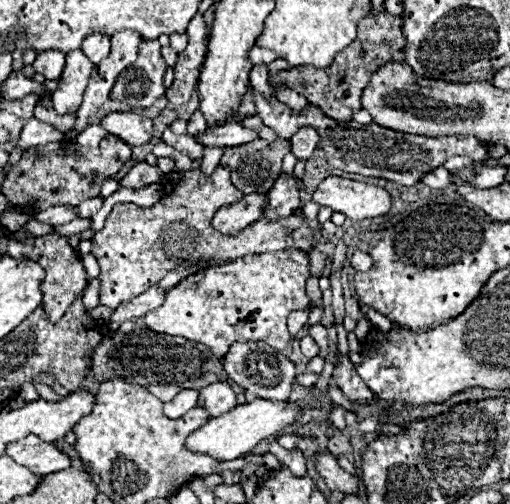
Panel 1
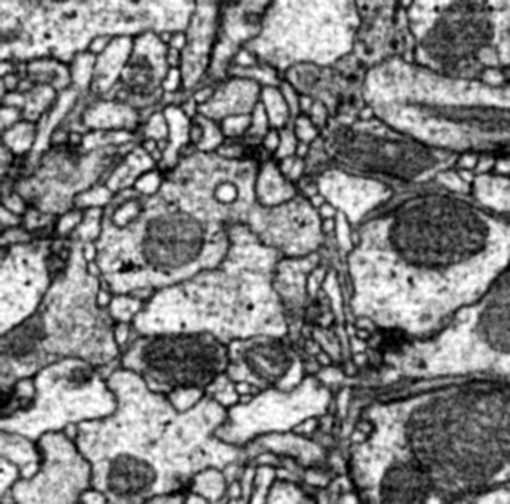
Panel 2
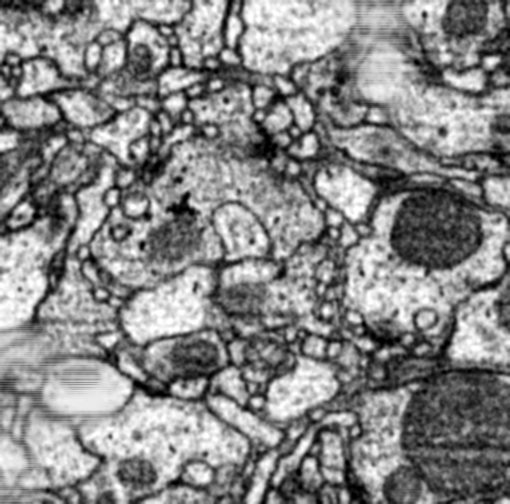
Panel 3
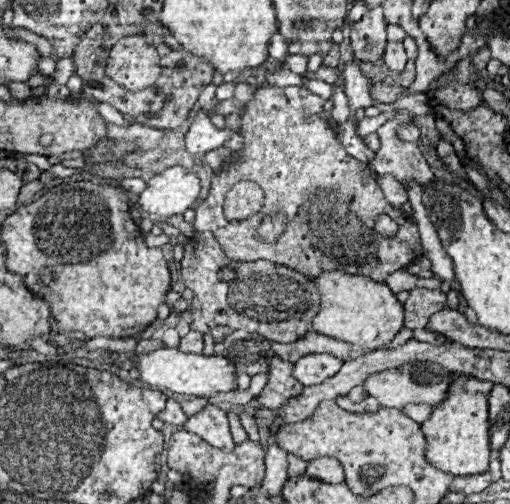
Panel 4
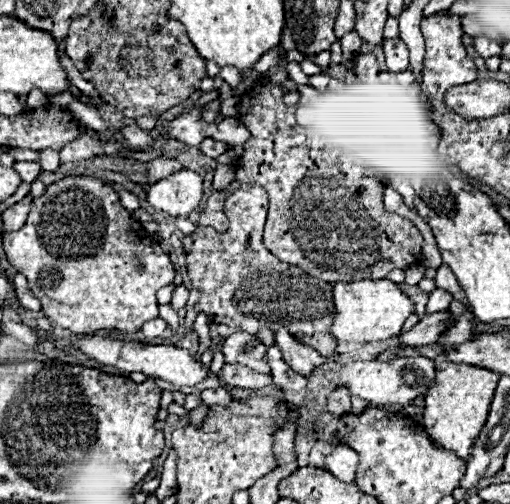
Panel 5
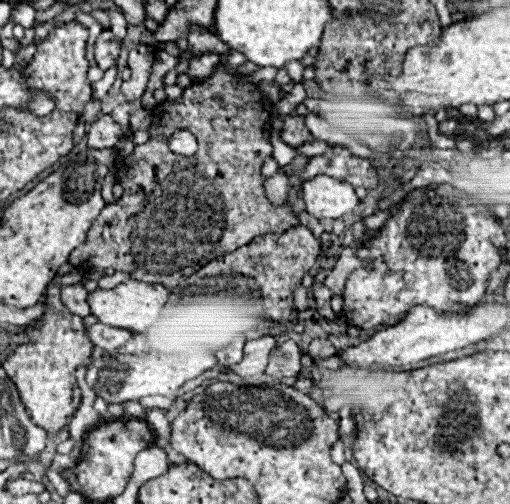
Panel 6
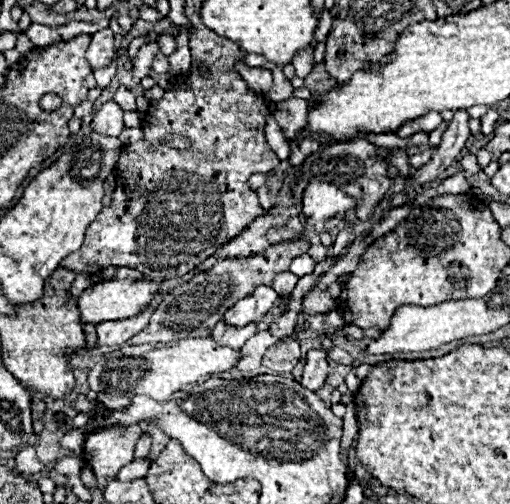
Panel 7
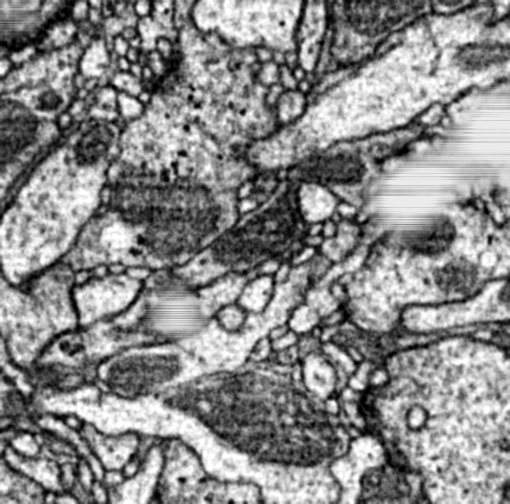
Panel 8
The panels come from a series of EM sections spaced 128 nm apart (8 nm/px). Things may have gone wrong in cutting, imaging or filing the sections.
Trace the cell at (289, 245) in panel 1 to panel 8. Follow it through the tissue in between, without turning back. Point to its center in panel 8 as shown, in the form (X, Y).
(173, 190)

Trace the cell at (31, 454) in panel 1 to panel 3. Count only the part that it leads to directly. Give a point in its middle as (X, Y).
(0, 448)

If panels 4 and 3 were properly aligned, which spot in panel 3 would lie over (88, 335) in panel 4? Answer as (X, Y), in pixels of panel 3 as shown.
(421, 335)

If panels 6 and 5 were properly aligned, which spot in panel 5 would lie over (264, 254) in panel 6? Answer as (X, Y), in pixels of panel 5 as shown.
(245, 254)

